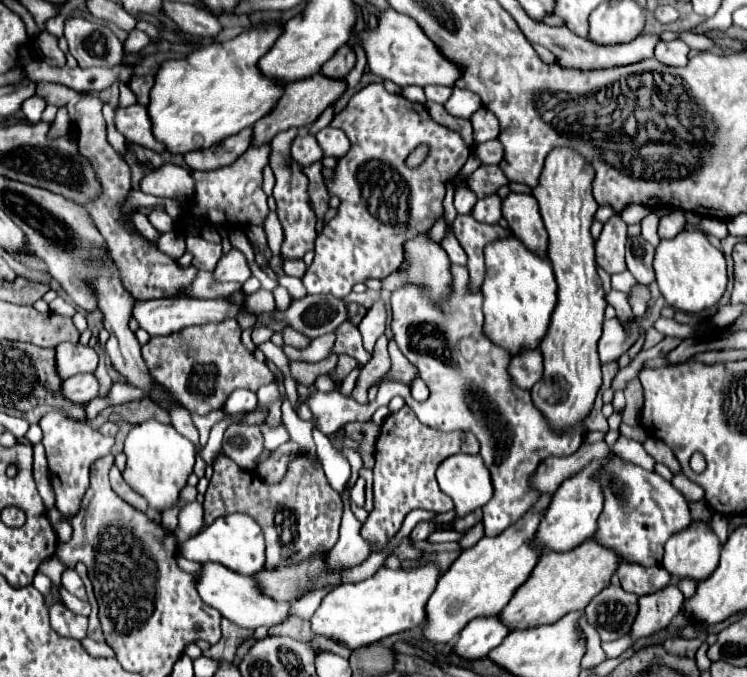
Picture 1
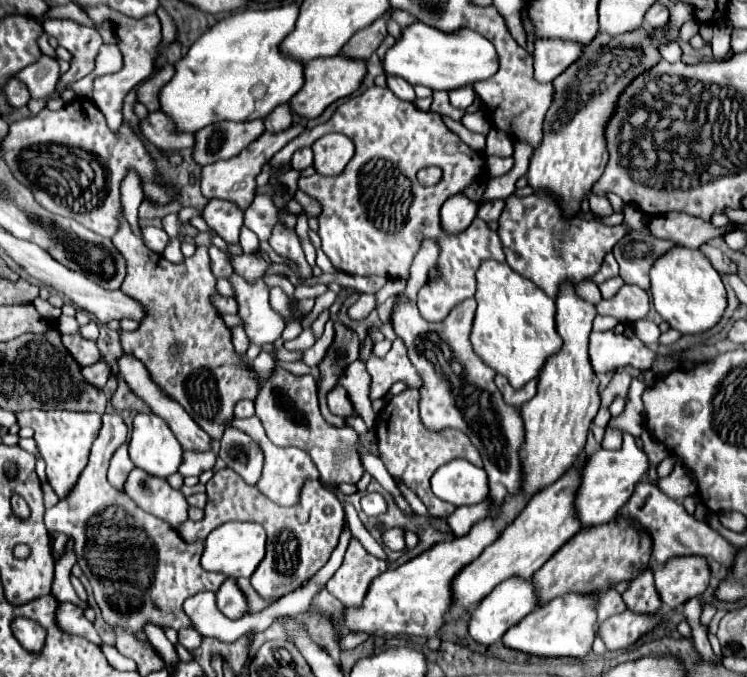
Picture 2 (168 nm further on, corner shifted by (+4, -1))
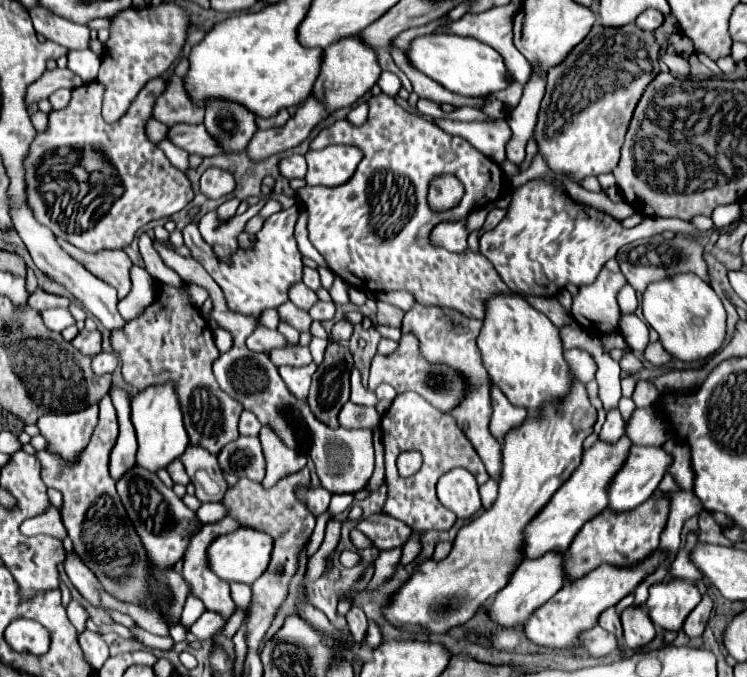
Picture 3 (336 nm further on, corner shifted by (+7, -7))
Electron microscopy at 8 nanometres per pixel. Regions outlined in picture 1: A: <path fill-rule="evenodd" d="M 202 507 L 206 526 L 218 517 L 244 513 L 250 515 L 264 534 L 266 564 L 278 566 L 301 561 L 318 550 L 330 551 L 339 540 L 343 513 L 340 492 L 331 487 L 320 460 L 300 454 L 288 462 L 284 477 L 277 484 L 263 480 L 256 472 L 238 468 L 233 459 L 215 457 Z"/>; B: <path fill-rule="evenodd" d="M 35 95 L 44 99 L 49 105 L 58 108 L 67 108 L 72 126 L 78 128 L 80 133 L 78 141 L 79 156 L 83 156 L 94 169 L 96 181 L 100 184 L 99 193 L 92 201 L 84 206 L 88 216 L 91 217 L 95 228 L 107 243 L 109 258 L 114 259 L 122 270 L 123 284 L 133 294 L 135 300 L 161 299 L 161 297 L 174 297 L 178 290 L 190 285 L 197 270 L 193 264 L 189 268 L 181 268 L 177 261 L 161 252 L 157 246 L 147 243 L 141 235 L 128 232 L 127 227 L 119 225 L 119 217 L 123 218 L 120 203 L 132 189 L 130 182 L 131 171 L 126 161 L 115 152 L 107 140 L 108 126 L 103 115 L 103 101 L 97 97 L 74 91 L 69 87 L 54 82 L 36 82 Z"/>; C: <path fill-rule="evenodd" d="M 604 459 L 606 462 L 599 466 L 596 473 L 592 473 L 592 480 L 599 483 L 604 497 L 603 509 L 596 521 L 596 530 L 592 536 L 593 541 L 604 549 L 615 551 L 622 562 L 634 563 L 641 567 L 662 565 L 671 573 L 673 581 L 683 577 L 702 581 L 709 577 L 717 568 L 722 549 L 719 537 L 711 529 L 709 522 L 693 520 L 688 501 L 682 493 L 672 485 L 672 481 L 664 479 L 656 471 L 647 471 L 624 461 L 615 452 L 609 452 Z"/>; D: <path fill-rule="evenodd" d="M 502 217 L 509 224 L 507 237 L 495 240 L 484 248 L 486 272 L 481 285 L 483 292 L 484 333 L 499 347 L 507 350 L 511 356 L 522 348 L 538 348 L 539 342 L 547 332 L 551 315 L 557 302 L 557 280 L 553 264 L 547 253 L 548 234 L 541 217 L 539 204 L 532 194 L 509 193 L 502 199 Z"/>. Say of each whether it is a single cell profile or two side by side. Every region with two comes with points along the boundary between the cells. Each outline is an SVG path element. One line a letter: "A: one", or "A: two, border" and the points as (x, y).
A: one
B: one
C: two, border (692, 519), (684, 528), (673, 532), (666, 539), (663, 546), (662, 564)
D: two, border (509, 232), (520, 238), (535, 252), (545, 254)

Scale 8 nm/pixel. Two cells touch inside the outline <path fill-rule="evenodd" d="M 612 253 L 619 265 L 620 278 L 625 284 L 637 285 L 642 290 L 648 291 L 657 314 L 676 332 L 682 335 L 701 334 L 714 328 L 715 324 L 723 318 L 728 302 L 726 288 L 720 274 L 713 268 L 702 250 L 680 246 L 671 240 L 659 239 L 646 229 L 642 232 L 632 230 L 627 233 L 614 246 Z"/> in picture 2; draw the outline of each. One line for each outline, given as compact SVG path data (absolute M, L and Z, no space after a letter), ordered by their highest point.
M632 230L621 238L612 250L620 269L620 278L625 284L637 285L642 290L650 290L650 271L655 260L662 254L678 246L671 240L659 239L644 230Z
M674 246L654 262L650 271L650 301L671 329L682 335L714 328L727 308L726 288L720 274L700 249Z

